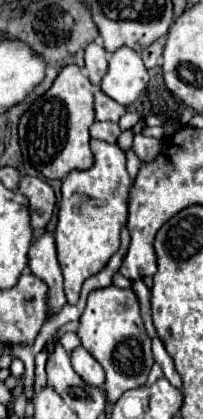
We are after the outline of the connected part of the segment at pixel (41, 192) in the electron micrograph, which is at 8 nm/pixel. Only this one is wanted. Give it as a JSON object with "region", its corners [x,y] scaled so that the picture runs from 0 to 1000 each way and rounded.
{"region":[[[133,418],[94,432],[94,456],[143,475],[153,542],[222,547],[271,499],[271,461],[251,442],[232,432],[202,432],[192,422]]]}

